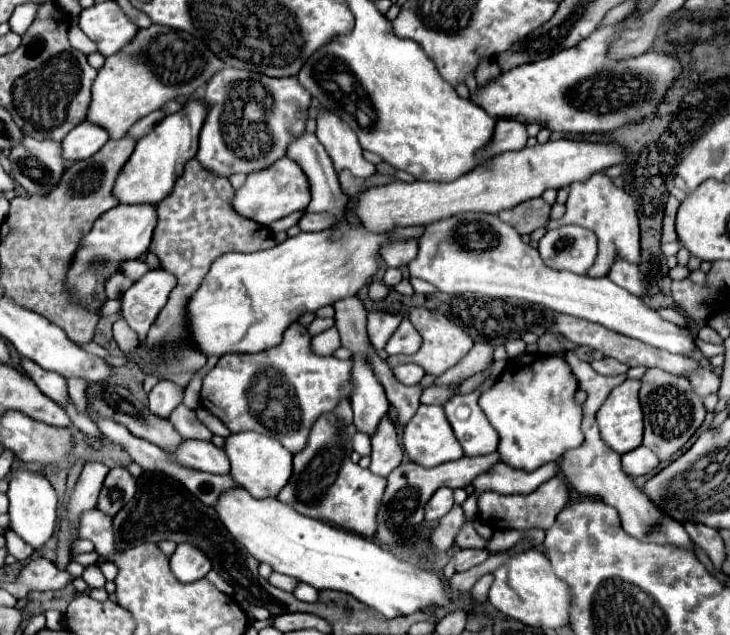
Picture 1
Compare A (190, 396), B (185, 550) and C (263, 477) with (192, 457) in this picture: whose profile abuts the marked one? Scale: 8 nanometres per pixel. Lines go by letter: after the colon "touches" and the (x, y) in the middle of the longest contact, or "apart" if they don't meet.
A: apart
B: apart
C: touches (228, 459)

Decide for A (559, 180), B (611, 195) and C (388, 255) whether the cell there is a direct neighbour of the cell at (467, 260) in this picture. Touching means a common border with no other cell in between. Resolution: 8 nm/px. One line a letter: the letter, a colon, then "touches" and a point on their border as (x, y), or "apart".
A: touches (461, 213)
B: touches (595, 277)
C: touches (416, 254)

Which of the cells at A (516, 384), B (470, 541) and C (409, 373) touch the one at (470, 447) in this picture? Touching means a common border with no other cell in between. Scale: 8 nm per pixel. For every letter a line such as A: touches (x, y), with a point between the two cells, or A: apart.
A: touches (486, 416)
B: apart
C: apart

